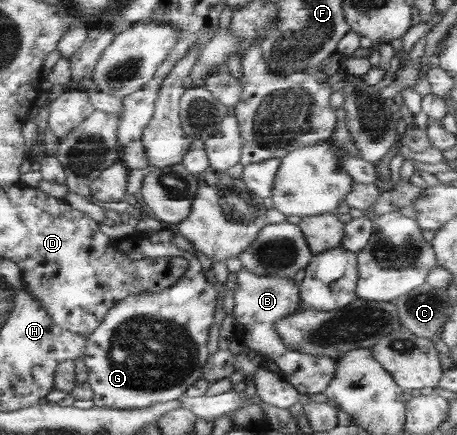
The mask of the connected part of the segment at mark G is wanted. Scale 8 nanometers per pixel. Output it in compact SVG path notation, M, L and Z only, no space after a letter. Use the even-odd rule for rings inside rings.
M161 228L150 233L135 232L117 242L118 251L127 255L131 261L141 259L161 259L165 257L183 257L190 263L187 275L183 275L175 286L163 289L159 293L141 293L131 295L119 301L107 313L104 322L90 335L85 351L85 363L88 367L88 384L94 392L95 406L120 410L151 407L156 403L180 399L186 391L203 378L204 367L209 363L209 333L215 323L217 313L217 291L203 275L199 259L179 249L173 241L171 231Z

